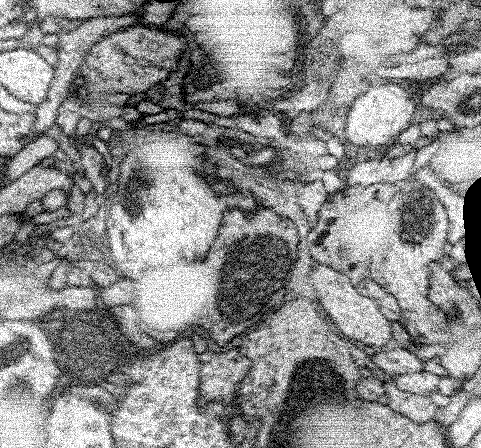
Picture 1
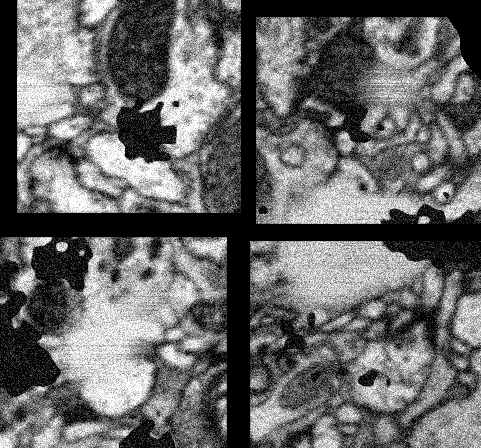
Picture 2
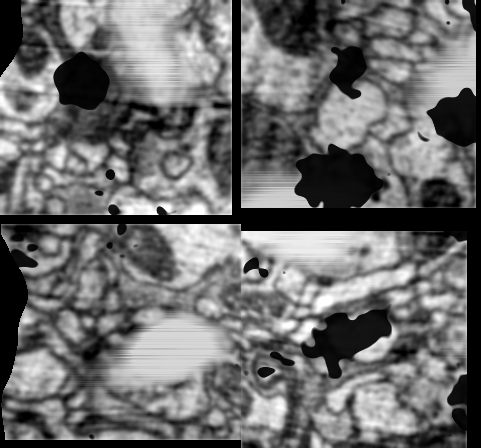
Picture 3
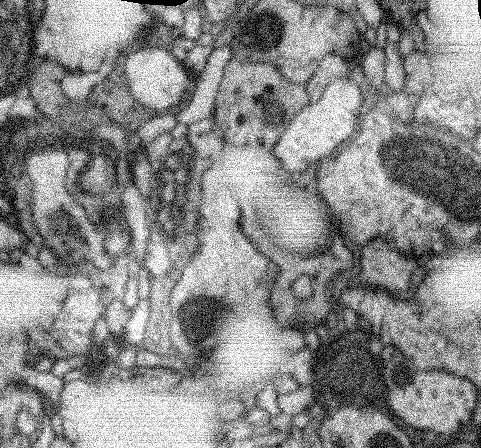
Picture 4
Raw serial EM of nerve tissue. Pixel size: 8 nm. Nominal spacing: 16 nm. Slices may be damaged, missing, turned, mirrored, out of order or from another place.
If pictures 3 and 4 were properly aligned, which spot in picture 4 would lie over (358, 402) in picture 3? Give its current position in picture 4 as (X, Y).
(80, 61)

